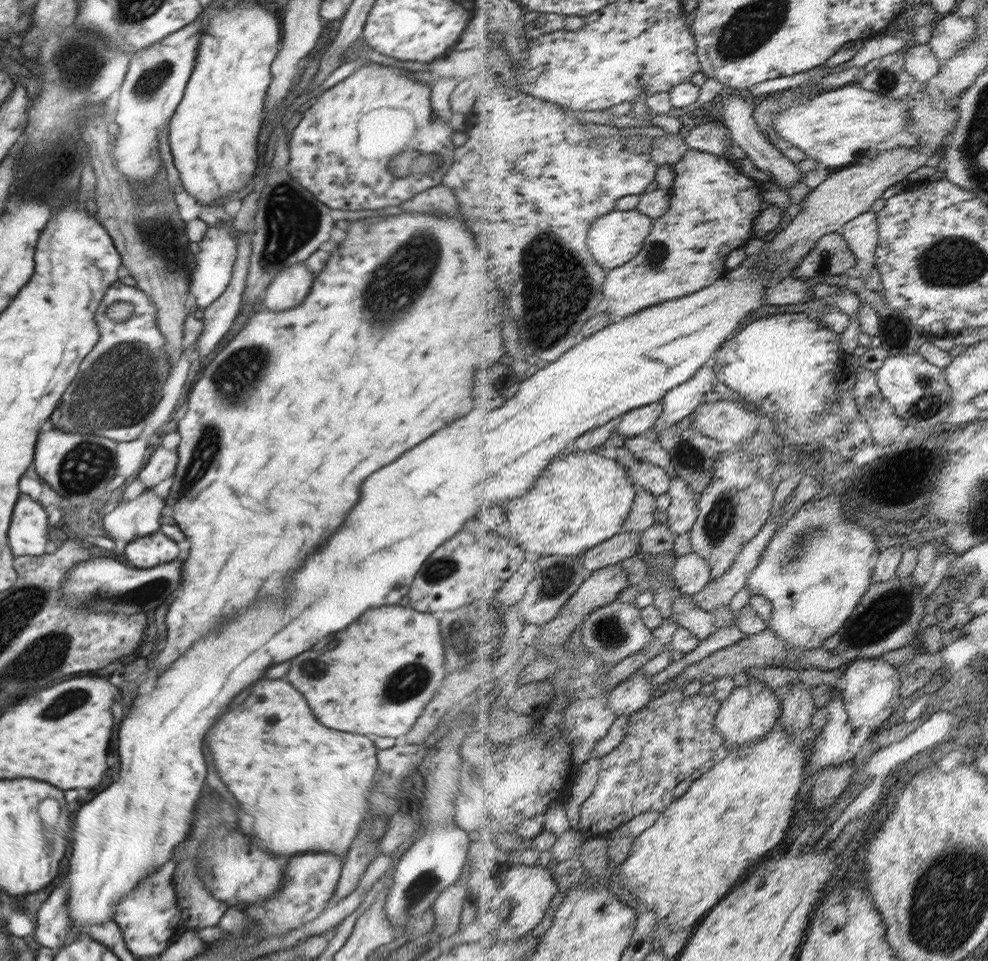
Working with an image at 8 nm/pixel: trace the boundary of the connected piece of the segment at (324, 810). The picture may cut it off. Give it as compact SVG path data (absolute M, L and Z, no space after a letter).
M264 676L251 685L248 692L250 692L248 698L244 698L238 706L232 706L226 714L220 715L214 725L206 731L206 737L204 737L204 748L208 748L207 752L210 752L210 756L212 756L214 770L218 772L222 782L226 784L228 790L232 792L234 798L240 803L242 816L240 816L238 824L239 831L244 832L247 837L254 836L257 838L259 846L264 851L268 851L268 853L278 855L298 854L308 851L326 852L338 854L340 857L345 858L350 844L358 833L358 825L368 817L368 809L370 809L368 796L374 784L376 770L378 770L377 748L373 743L373 738L368 739L366 735L342 732L324 726L314 715L312 708L308 706L308 701L306 701L304 695L284 678L270 679Z

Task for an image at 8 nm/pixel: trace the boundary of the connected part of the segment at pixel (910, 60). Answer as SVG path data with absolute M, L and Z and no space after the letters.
M927 39L907 51L906 69L917 78L918 84L927 84L939 72L939 68L938 57Z

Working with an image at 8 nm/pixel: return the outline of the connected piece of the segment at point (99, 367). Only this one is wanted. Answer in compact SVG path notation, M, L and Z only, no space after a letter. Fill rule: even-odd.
M116 280L108 287L96 312L99 342L80 365L77 375L60 404L70 408L54 409L52 422L58 428L105 436L116 442L130 442L145 428L146 416L162 398L162 388L170 375L170 362L163 350L165 339L157 328L156 306L146 292ZM114 302L132 304L132 315L117 322L106 315Z

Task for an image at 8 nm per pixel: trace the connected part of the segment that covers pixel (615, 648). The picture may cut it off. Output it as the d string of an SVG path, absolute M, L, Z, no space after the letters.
M620 599L611 605L602 607L602 609L595 610L582 626L583 644L589 648L589 652L596 653L600 659L604 659L606 666L611 667L640 651L644 651L646 647L650 647L654 634L646 626L641 612L638 604L624 602Z

